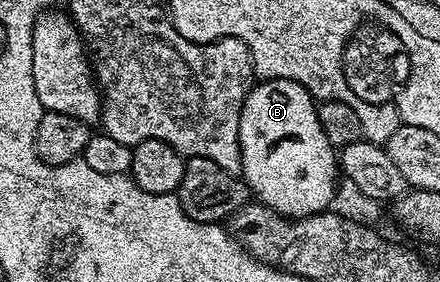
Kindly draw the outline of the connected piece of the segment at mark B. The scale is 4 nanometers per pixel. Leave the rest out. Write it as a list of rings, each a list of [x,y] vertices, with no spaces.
[[[267,78],[259,81],[250,87],[248,96],[242,105],[240,112],[240,152],[242,153],[242,172],[241,177],[250,188],[250,193],[262,205],[272,208],[277,214],[282,214],[288,219],[310,218],[314,214],[321,214],[331,209],[330,201],[334,198],[334,189],[338,186],[338,178],[340,182],[340,162],[336,157],[336,147],[329,142],[328,137],[321,128],[320,120],[317,119],[318,107],[316,100],[303,88],[300,84],[296,84],[292,80],[284,80],[283,78]]]

